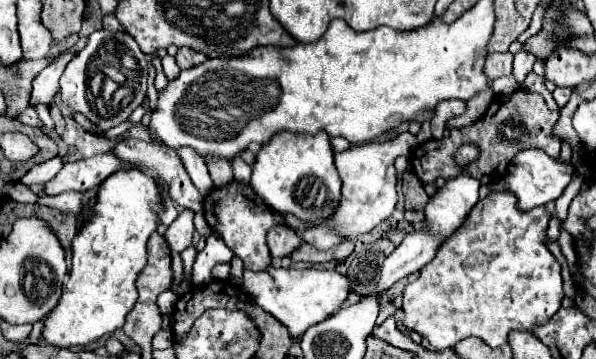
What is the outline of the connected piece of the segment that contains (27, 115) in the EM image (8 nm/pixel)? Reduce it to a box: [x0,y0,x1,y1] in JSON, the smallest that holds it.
[17,105,41,127]

